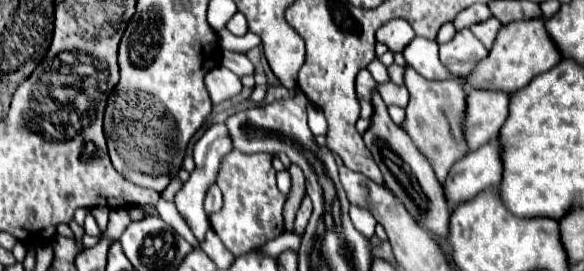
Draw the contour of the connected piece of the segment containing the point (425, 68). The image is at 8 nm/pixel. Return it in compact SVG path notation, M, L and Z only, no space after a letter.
M415 37L407 49L403 51L407 63L417 69L417 73L425 75L427 79L453 79L457 81L463 89L467 87L465 81L461 81L459 77L451 75L439 61L439 53L437 53L439 45L435 41L429 41L429 39L421 39L421 37Z

